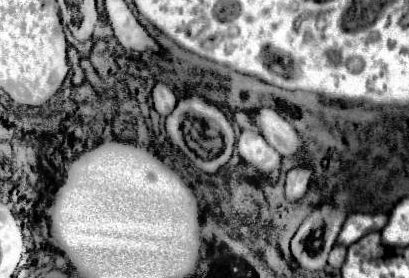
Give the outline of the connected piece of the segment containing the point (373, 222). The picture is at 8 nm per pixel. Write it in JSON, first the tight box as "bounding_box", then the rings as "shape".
{"bounding_box":[336,213,386,247],"shape":[[[350,213],[336,237],[336,245],[348,247],[362,235],[374,229],[380,231],[384,225],[386,225],[386,213]]]}

